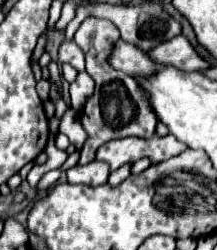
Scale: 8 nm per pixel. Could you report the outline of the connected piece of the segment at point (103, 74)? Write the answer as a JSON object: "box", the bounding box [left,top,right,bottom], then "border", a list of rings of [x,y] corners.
{"box":[74,18,158,166],"border":[[[86,18],[74,36],[74,42],[86,54],[86,72],[96,82],[94,96],[86,102],[84,110],[80,112],[80,122],[82,122],[84,130],[88,132],[88,142],[82,148],[80,160],[78,160],[78,164],[82,164],[82,166],[92,162],[96,158],[96,150],[104,142],[110,142],[112,138],[124,138],[124,136],[152,138],[154,130],[156,130],[158,120],[156,120],[140,84],[132,76],[112,70],[112,66],[108,66],[108,62],[106,62],[108,50],[112,50],[112,42],[116,42],[116,38],[120,38],[120,32],[116,30],[116,26],[112,22],[108,22],[104,18]]]}

